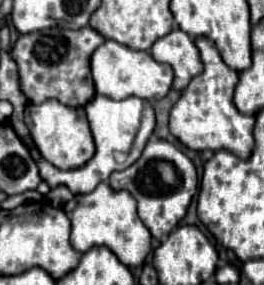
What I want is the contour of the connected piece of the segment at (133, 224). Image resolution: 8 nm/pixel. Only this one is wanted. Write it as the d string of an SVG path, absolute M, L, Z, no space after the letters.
M100 182L92 192L74 196L64 206L64 210L72 222L70 242L78 252L86 252L86 248L102 244L108 246L118 256L118 260L122 260L122 264L140 266L152 250L150 230L140 220L136 212L136 200L126 190L112 190L108 182Z

